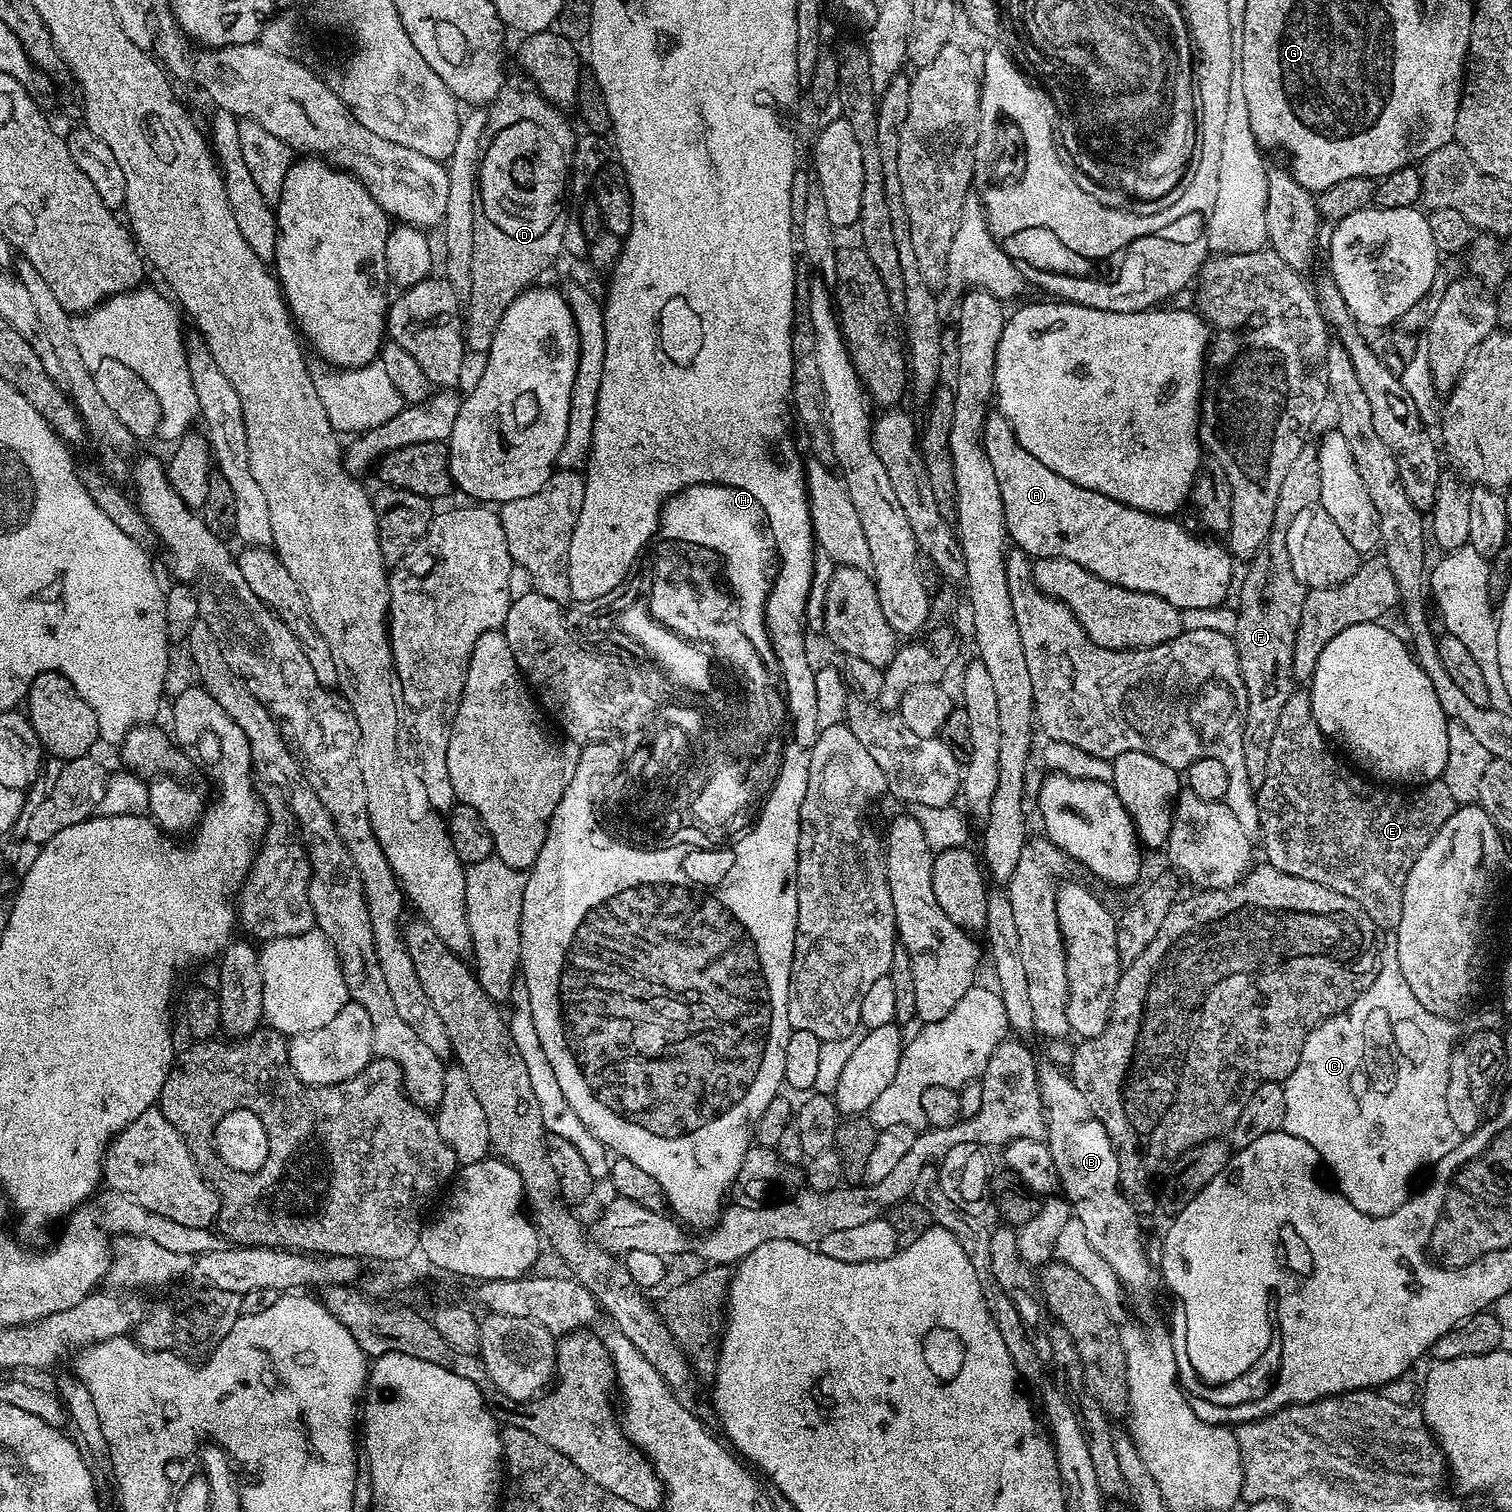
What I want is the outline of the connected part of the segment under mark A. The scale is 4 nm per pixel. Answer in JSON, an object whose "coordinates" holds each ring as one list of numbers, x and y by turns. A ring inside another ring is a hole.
{"coordinates":[[989,415,984,424,984,445,990,462,994,465,994,475,1002,490,1002,506,1006,510,1006,526,1009,541,1029,558,1057,556,1070,558,1078,566,1086,566,1090,574,1098,574,1106,582,1126,586,1126,590,1138,590,1146,594,1158,594,1166,598,1178,609,1218,608,1225,603,1228,587,1232,584,1232,564,1234,557,1223,543,1207,544,1196,536,1191,536,1176,518,1155,516,1137,508,1114,502,1106,494,1086,490,1062,474,1054,474,1047,466,1042,466,1034,454,1030,454,1016,440,1010,422,1002,415]]}

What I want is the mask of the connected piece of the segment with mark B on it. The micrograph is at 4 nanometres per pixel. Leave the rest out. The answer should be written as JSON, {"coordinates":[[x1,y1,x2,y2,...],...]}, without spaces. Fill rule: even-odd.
{"coordinates":[[1041,1063,1040,1097,1044,1103,1046,1143,1054,1158,1056,1172,1060,1176,1062,1190,1070,1190,1082,1196,1106,1196,1104,1190,1114,1190,1114,1174,1118,1170,1118,1154,1106,1134,1106,1126,1090,1110,1082,1090,1072,1081,1071,1075,1052,1064],[1102,1190,1102,1192,1100,1192]]}

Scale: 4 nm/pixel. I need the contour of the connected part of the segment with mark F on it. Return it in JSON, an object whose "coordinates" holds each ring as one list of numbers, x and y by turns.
{"coordinates":[[1305,443,1303,450,1294,458,1286,478,1282,478,1282,490,1278,494,1278,506,1274,510,1272,532,1268,542,1260,553,1247,565,1248,573,1240,584,1240,604,1238,603,1238,626,1235,642,1238,654,1238,666,1242,674,1242,682,1246,686,1246,710,1248,719,1244,722,1242,734,1242,755,1246,761,1246,774,1254,789,1260,788,1266,778,1266,762,1270,754,1270,742,1274,738,1274,730,1278,730,1278,714,1282,714,1282,706,1286,706,1286,698,1294,691,1292,662,1294,660,1294,638,1298,634,1298,622,1302,618,1302,602,1306,602,1308,589,1294,574,1294,566,1286,559,1286,530,1290,522,1294,522,1294,514,1306,510,1306,506,1314,506,1320,502,1320,457,1315,443]]}

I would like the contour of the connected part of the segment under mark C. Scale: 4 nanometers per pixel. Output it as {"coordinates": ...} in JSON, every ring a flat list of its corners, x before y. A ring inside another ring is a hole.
{"coordinates":[[1388,934,1382,940,1382,947,1378,952,1378,967,1374,982,1366,991,1356,999,1352,1005,1344,1012,1340,1012,1330,1019,1324,1020,1317,1028,1312,1029,1312,1033,1306,1038,1302,1046,1302,1054,1298,1058,1298,1066,1293,1070,1288,1079,1283,1081,1284,1093,1286,1094,1286,1118,1284,1119,1283,1131,1294,1134,1294,1138,1302,1138,1314,1146,1314,1150,1321,1158,1323,1167,1332,1171,1335,1187,1346,1197,1362,1214,1371,1216,1389,1216,1398,1206,1402,1206,1408,1201,1410,1189,1413,1187,1412,1179,1416,1176,1419,1168,1427,1169,1434,1166,1454,1146,1458,1146,1462,1139,1461,1132,1455,1129,1453,1121,1446,1114,1446,1084,1447,1075,1450,1073,1450,1060,1456,1044,1456,1023,1455,1019,1447,1016,1435,1016,1414,998,1410,991,1410,986,1406,986,1406,978,1402,978,1402,966,1398,966,1398,950,1396,949,1395,935]]}

